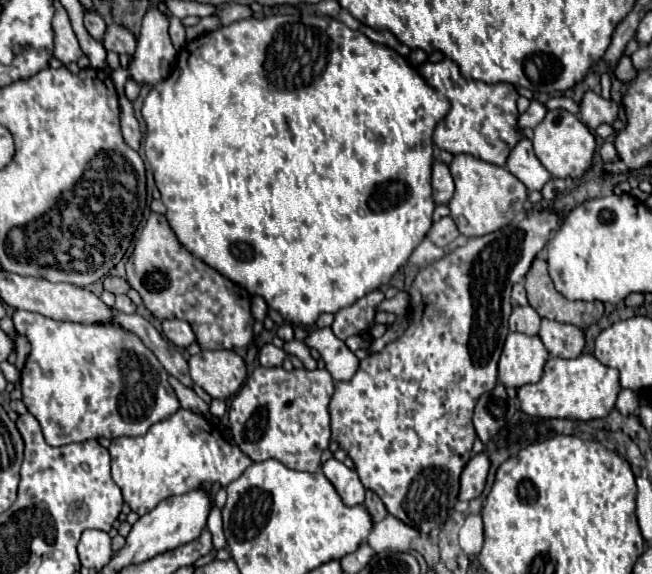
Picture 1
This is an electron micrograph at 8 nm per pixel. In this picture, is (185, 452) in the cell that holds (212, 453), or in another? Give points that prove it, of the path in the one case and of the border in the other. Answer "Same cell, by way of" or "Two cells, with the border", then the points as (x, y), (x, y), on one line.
Same cell, by way of (209, 437)

